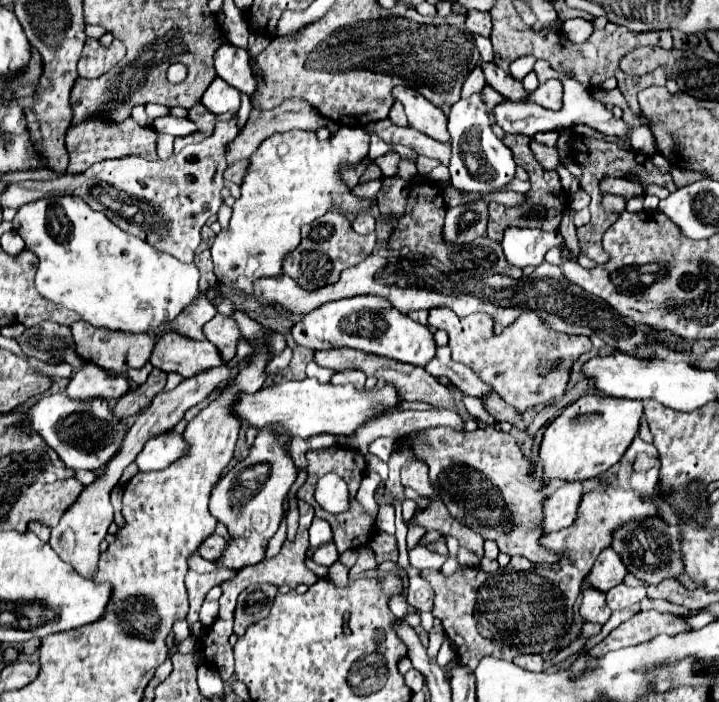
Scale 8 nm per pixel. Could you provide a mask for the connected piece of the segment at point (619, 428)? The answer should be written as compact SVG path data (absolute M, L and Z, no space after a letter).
M584 394L580 396L574 404L570 404L568 408L562 410L562 414L546 428L544 432L544 440L540 446L540 462L544 468L544 482L548 484L552 478L558 480L590 480L600 476L602 472L606 472L608 468L612 468L616 462L620 462L620 458L624 456L626 448L632 444L636 432L638 432L638 424L642 418L642 402L640 400L626 400L626 398L612 398L612 396L602 396L602 394Z

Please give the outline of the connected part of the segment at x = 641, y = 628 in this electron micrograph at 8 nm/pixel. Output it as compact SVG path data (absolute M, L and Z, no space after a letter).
M656 610L638 612L628 622L614 628L588 654L598 658L598 656L604 656L606 652L612 652L612 650L618 650L624 646L638 646L638 644L650 642L658 634L676 636L678 632L688 632L688 630L692 630L692 628L688 626L686 616L678 616L678 614L670 614L670 612L656 612Z

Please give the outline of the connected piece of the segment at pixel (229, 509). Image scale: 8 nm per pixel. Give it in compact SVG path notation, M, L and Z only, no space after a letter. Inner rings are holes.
M270 426L260 428L248 458L228 470L212 492L210 512L226 524L230 540L242 540L242 568L258 564L266 556L266 544L280 526L284 496L298 476L298 468L288 454L290 440L286 432L276 432ZM254 466L260 466L262 472L256 474L256 480L244 480L242 472Z

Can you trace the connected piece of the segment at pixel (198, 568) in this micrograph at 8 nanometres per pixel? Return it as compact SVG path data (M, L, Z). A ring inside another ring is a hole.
M192 554L192 558L188 558L188 566L190 566L190 570L194 570L194 572L210 572L210 570L216 568L214 562L202 560L198 554Z

